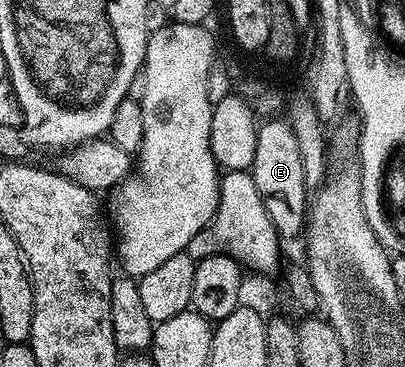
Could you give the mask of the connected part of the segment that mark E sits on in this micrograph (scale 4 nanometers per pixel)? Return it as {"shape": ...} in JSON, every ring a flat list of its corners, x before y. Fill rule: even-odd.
{"shape":[[265,120,258,125,251,173,255,188,259,188,263,208,267,208,267,216,271,216,271,224,275,224,282,239,288,240,296,234,298,237,307,225,307,191,303,176,303,156,299,156,295,132,289,127,288,121,277,121]]}

